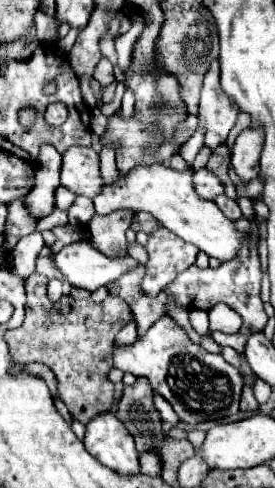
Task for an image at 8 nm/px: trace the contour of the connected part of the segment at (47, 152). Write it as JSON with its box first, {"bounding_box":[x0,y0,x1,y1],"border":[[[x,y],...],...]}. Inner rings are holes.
{"bounding_box":[23,146,61,220],"border":[[[41,146],[35,170],[35,188],[23,198],[23,204],[31,218],[41,220],[55,208],[55,190],[59,188],[61,154],[53,146]]]}

